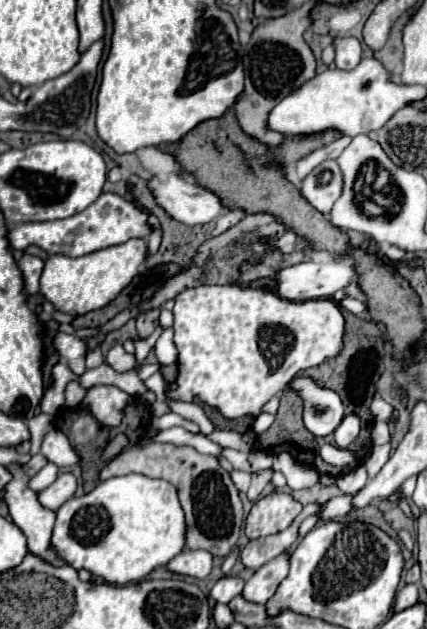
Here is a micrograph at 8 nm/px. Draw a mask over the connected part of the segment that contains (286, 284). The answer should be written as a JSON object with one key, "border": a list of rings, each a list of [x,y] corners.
{"border":[[[303,261],[275,271],[271,279],[275,281],[275,291],[279,297],[289,301],[307,301],[331,297],[347,283],[355,283],[357,273],[345,261]]]}

